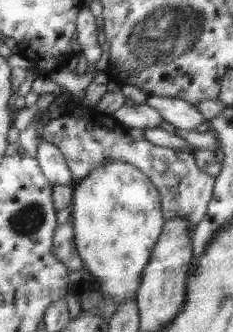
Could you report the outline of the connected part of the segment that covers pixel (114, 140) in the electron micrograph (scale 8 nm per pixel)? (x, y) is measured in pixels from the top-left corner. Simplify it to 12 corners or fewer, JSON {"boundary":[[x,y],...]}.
{"boundary":[[65,113],[39,132],[73,182],[107,161],[146,174],[167,219],[190,233],[216,178],[194,151],[135,140],[117,122]]}

